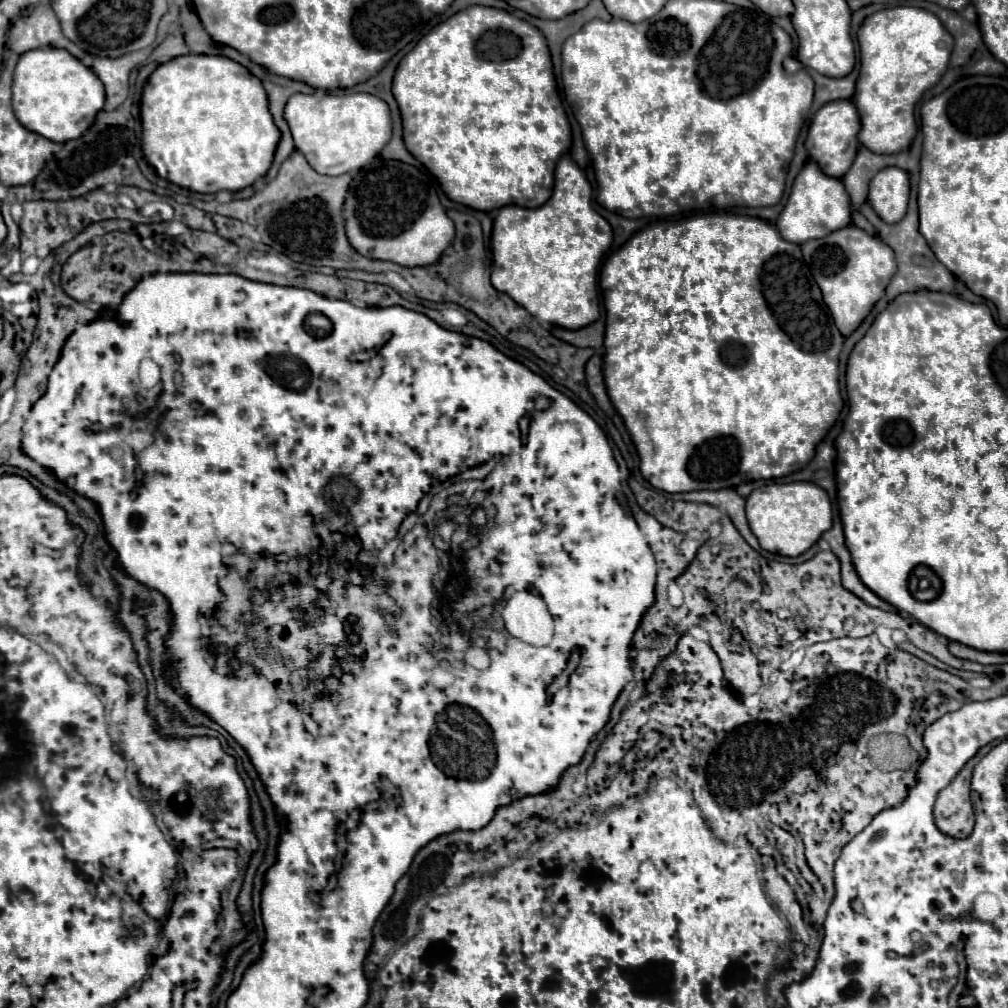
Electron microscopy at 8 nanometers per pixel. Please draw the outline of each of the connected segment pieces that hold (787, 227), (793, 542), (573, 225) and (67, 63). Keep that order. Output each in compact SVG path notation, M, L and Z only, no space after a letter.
M809 160L803 170L797 174L791 196L787 200L787 206L779 214L775 226L787 242L803 244L813 238L823 238L825 234L831 234L833 230L839 230L841 226L847 226L851 222L851 200L841 184L839 178L829 178L819 170L819 166Z
M771 482L747 496L747 518L763 550L781 556L799 556L831 528L831 502L827 492L811 482Z
M561 158L555 168L553 194L539 208L505 206L499 210L493 222L491 249L493 266L491 284L509 294L519 306L523 306L533 318L563 326L569 330L583 328L599 318L597 298L597 272L603 254L613 240L611 226L591 206L591 186L581 168L571 158Z
M35 48L21 54L13 74L13 110L31 132L53 142L79 138L103 108L105 88L93 70L63 48Z

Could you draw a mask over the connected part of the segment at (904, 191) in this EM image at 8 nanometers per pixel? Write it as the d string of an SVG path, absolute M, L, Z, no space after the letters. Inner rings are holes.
M899 168L881 170L873 182L869 182L869 204L877 216L887 222L899 222L907 212L909 200L909 180L907 174Z

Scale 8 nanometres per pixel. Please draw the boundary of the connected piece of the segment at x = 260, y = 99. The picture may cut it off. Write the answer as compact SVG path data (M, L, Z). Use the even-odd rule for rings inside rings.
M187 54L157 66L143 88L139 114L143 128L141 150L147 162L161 178L201 194L215 194L219 190L239 192L265 176L281 136L273 124L259 78L239 62L221 55Z

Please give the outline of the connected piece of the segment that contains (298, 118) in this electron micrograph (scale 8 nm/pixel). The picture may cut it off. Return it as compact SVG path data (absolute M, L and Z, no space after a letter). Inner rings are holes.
M365 92L353 94L293 94L285 106L285 122L289 124L295 148L307 158L309 166L325 176L339 176L369 164L391 138L389 106Z

